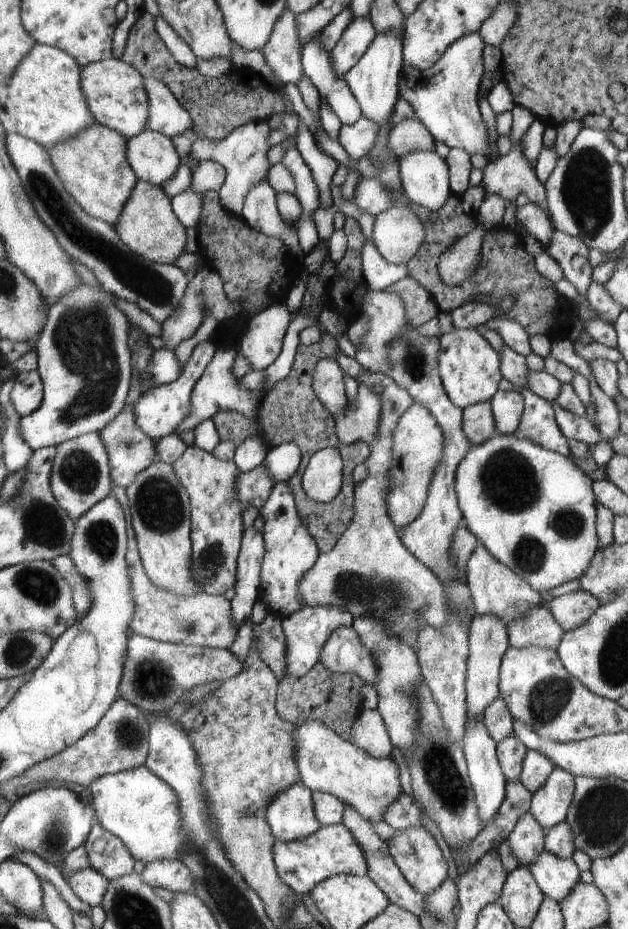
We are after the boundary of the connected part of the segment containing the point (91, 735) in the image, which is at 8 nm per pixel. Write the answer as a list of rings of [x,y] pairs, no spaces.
[[[116,700],[104,718],[91,732],[88,732],[73,746],[66,748],[53,758],[48,758],[30,770],[24,772],[14,781],[19,786],[26,786],[30,782],[72,782],[80,786],[90,787],[96,778],[102,776],[122,774],[124,771],[140,768],[145,765],[148,752],[149,717],[144,715],[134,704],[126,700]]]

